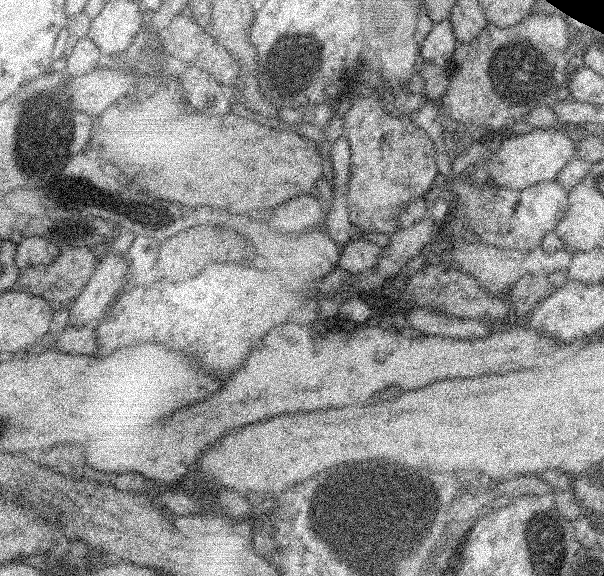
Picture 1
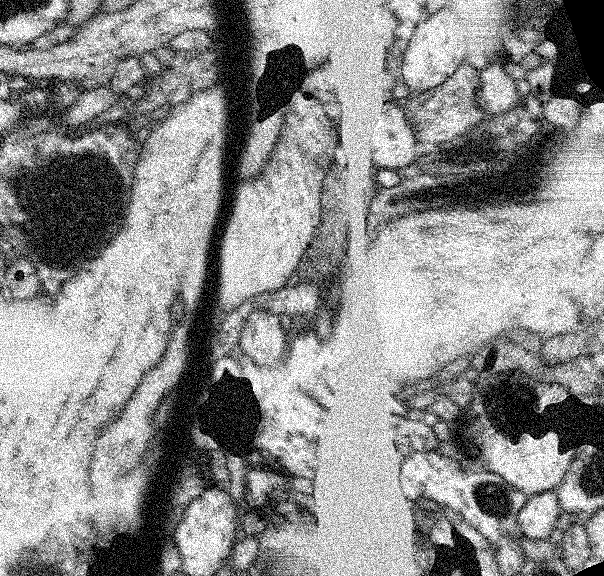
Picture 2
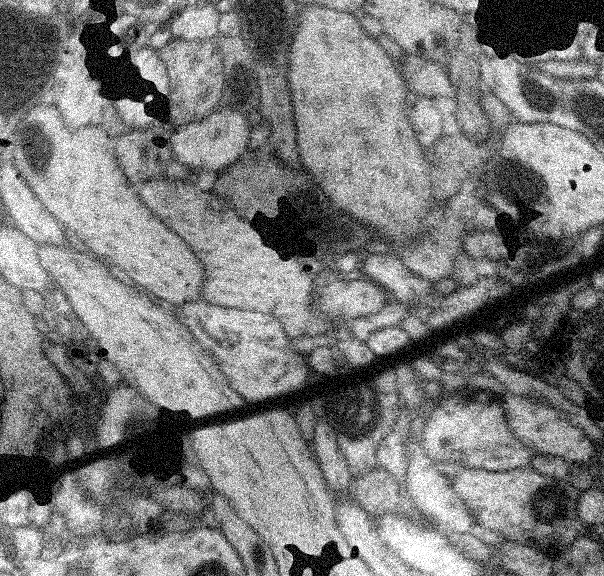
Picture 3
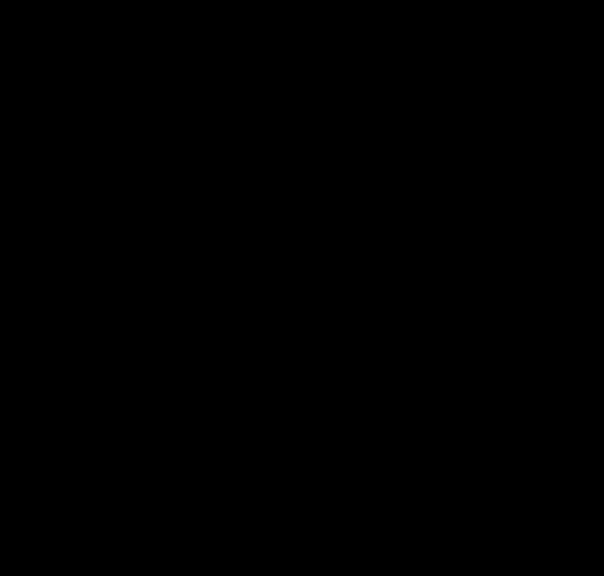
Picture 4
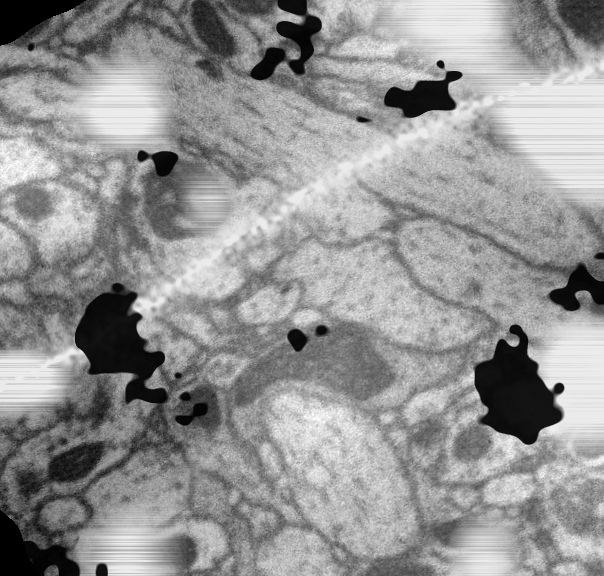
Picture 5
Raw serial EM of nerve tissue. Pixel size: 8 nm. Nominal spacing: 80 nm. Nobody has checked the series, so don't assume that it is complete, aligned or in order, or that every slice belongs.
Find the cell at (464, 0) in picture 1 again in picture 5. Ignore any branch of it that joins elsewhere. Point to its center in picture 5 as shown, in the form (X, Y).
(3, 415)

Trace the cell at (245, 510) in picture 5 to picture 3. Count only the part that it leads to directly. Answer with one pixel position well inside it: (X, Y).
(422, 77)

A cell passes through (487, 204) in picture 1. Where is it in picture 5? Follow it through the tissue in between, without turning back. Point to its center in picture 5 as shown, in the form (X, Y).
(58, 221)

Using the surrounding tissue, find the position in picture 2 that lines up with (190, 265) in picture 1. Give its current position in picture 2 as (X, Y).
(328, 201)

